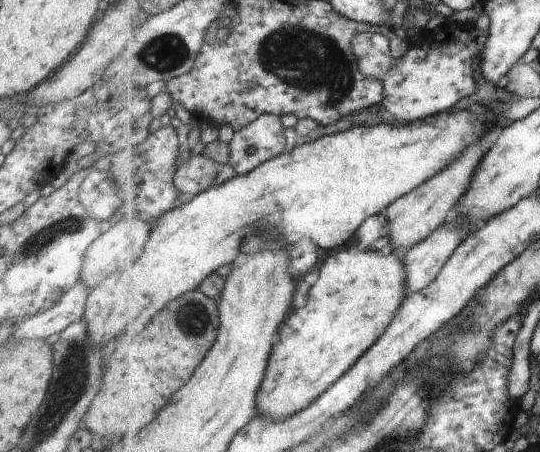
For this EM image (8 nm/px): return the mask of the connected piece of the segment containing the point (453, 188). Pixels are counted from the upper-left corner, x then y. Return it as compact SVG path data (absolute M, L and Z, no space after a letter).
M497 128L484 142L478 141L476 145L468 147L458 159L454 159L444 171L442 175L430 179L428 183L424 183L422 187L418 187L412 193L405 195L394 202L387 211L389 228L389 236L391 240L390 245L396 246L396 251L404 253L405 249L415 248L419 243L424 243L426 239L430 239L432 235L442 229L452 213L458 205L458 201L463 199L466 195L466 191L470 189L472 181L474 181L474 175L477 175L477 170L480 167L484 157L491 146L493 141L500 132Z

